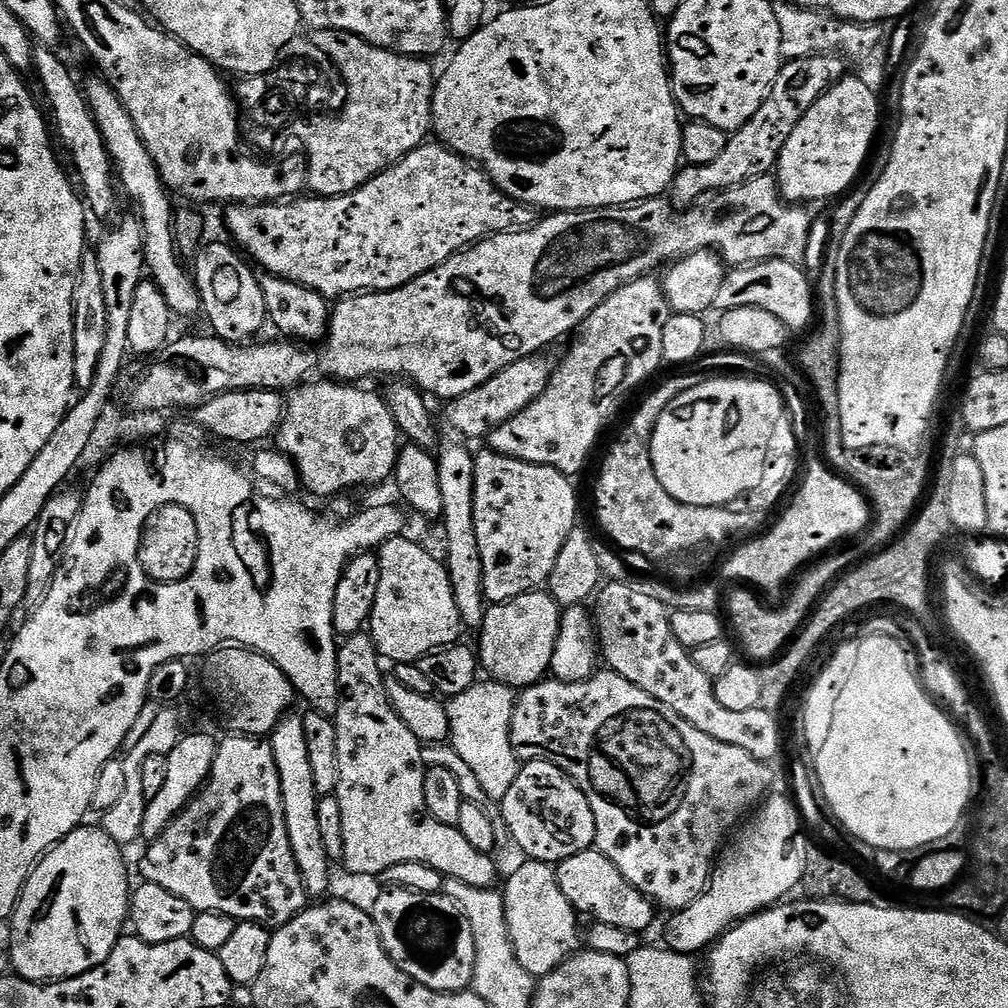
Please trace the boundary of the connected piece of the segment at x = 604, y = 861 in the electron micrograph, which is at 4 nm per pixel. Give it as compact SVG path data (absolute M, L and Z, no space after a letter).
M589 850L579 852L555 865L558 886L566 894L569 902L575 906L577 913L593 916L593 921L606 926L622 926L622 930L630 930L641 934L656 920L657 905L647 896L643 896L637 888L622 876L622 870L606 858L606 854Z

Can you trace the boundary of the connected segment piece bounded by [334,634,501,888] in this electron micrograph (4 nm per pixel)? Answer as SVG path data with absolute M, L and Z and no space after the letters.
M361 634L359 636L350 636L339 645L336 654L336 665L338 666L341 697L340 705L334 717L336 733L338 734L338 782L336 783L334 795L338 806L342 806L342 844L344 846L342 867L352 876L376 876L376 878L380 878L383 877L386 870L390 870L390 866L398 866L406 862L422 862L426 866L434 866L434 870L438 870L445 878L457 880L466 886L496 888L497 885L501 883L499 866L496 865L482 849L475 848L475 846L459 832L461 829L457 827L457 825L438 822L438 818L434 818L434 814L430 814L430 810L426 806L426 786L424 785L424 773L426 769L422 762L422 745L418 738L414 738L414 734L410 734L410 730L406 730L406 722L402 722L402 718L398 718L394 706L386 694L386 686L384 685L386 673L380 669L380 664L382 665L382 657L380 653L376 651L376 643L373 642L371 635Z

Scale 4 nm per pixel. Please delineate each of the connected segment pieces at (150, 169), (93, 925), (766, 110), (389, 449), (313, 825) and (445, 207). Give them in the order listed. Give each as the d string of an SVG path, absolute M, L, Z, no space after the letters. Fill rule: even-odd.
M95 78L89 84L83 85L84 96L92 111L94 122L104 139L108 153L112 155L122 192L136 203L138 219L144 231L144 266L150 280L156 284L158 290L169 304L169 310L177 317L192 316L201 311L200 292L196 288L193 273L184 269L185 261L176 250L174 238L174 207L173 197L164 187L164 180L156 168L154 158L146 150L138 130L134 126L134 118L126 114L126 106L118 98L118 94L103 78ZM184 263L184 264L183 264Z
M81 826L74 829L66 838L62 838L55 846L48 849L40 858L40 863L33 867L31 874L28 875L28 881L24 884L24 889L20 895L20 900L16 904L16 910L12 913L10 927L12 927L12 948L10 947L10 964L14 969L15 975L21 976L24 980L34 980L37 982L51 982L53 980L69 980L75 976L86 974L94 970L114 950L114 946L122 939L122 933L130 920L130 887L128 888L128 864L124 861L125 849L106 834L103 827L88 828Z
M835 54L787 61L781 67L778 78L772 84L772 89L762 102L758 114L754 114L754 118L750 118L746 126L729 135L724 153L706 166L688 164L681 167L672 180L671 203L687 210L709 194L725 192L727 188L744 184L755 176L771 173L782 154L782 146L786 146L786 138L794 134L794 126L802 122L806 110L810 110L810 106L814 106L814 102L818 102L818 98L832 85L845 79L844 64L846 65L845 57Z
M319 379L291 389L284 418L274 433L275 447L292 461L301 485L316 496L336 498L351 493L351 488L391 481L402 437L383 395L363 392L360 386Z
M289 714L280 720L278 726L270 734L274 764L278 766L278 780L282 782L282 804L286 814L286 832L290 834L290 846L294 850L294 858L300 873L304 878L304 888L309 897L320 898L325 895L332 876L328 873L330 861L326 854L326 846L322 843L322 826L318 823L318 806L320 805L320 791L314 782L314 769L310 767L310 750L306 747L306 726L303 715Z
M425 142L419 148L414 149L406 158L402 158L394 166L390 166L382 174L378 174L370 182L366 182L358 190L354 190L345 196L329 196L327 198L292 198L287 202L269 202L267 204L233 204L227 209L224 220L228 223L228 232L231 239L242 249L243 255L253 265L259 266L263 271L274 274L278 278L286 278L298 286L306 286L318 294L322 294L329 302L339 301L341 298L354 296L362 292L389 292L395 288L406 286L414 278L434 270L442 262L465 248L479 244L481 240L487 240L500 232L519 232L527 230L537 223L538 216L533 209L526 204L519 204L514 198L510 198L503 190L484 173L483 168L459 156L457 152L451 152L439 142Z

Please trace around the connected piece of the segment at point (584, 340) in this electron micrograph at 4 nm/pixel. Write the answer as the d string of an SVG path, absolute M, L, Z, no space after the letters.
M655 275L614 290L576 329L572 345L560 365L555 365L544 393L529 408L495 428L490 437L491 451L531 464L549 464L576 478L612 411L665 363L662 330L669 315L668 299Z

